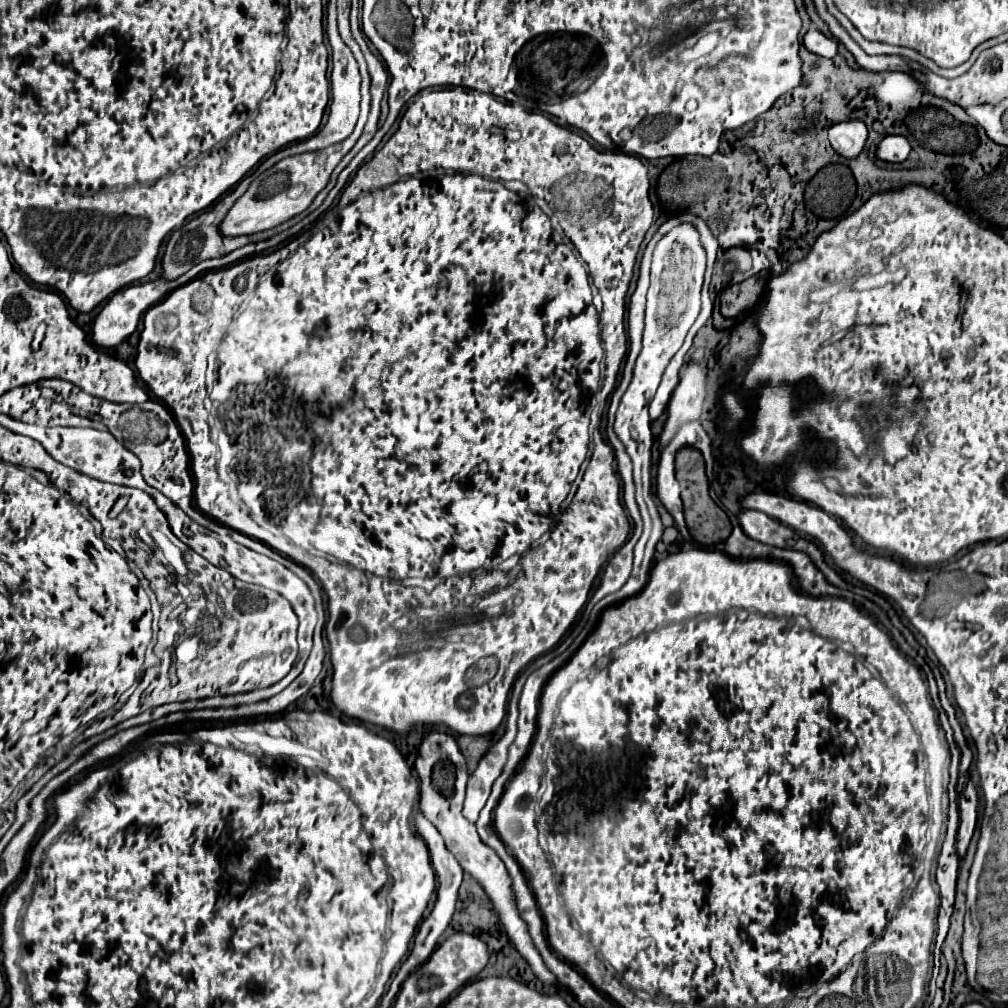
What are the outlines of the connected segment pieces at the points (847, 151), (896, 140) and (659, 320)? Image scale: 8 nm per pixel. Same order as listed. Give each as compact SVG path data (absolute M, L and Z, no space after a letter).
M843 121L829 127L829 141L831 147L847 157L853 159L861 153L865 141L867 141L867 127L861 121Z
M887 135L879 145L877 145L877 157L889 163L901 163L907 159L911 147L909 141L901 135Z
M679 225L669 231L655 247L653 267L651 267L651 287L647 293L647 309L645 309L645 329L643 329L643 347L635 361L633 379L629 389L625 391L615 419L615 435L625 445L627 455L633 463L633 481L635 481L635 497L643 497L651 507L649 511L655 515L655 505L649 495L649 487L643 485L641 469L643 463L651 461L651 419L649 419L649 403L661 383L661 375L673 355L685 341L689 327L695 323L701 309L701 285L705 273L705 255L699 243L699 235L691 225Z

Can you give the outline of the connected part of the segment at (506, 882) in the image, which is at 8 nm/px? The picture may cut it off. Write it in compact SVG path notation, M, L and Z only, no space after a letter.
M431 731L421 739L419 755L415 759L415 771L421 779L421 811L423 815L437 827L437 831L443 835L447 849L459 859L459 865L465 873L475 877L479 885L485 889L485 893L491 897L495 911L501 917L501 923L513 941L515 949L521 953L521 957L527 959L533 973L547 985L555 985L555 979L551 979L547 967L543 967L543 959L539 959L539 953L535 951L535 945L531 943L531 935L527 935L527 925L519 919L519 913L515 911L515 899L511 899L511 877L507 875L507 869L503 867L503 861L495 855L491 847L487 847L479 835L473 823L469 823L463 817L463 799L465 799L465 787L469 779L467 763L463 753L459 751L459 745L453 735L443 731Z

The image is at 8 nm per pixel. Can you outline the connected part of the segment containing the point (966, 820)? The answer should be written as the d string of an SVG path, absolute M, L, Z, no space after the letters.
M939 693L941 705L949 717L951 729L955 733L955 741L961 749L961 771L959 771L959 783L957 783L957 807L959 807L959 829L957 829L957 841L955 841L955 851L957 857L963 859L969 847L969 841L973 837L975 825L977 825L977 791L975 785L969 777L969 765L971 765L971 749L967 745L967 739L963 735L963 729L955 717L955 709L951 707L947 693Z

